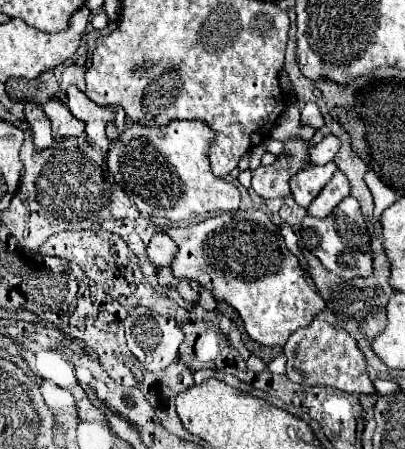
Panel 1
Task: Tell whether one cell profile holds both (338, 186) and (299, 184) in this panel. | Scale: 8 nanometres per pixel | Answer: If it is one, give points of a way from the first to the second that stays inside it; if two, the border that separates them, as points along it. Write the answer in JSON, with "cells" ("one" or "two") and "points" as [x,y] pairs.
{"cells":"two","points":[[307,209],[314,201],[314,198],[318,196],[320,190],[332,179],[337,169]]}

